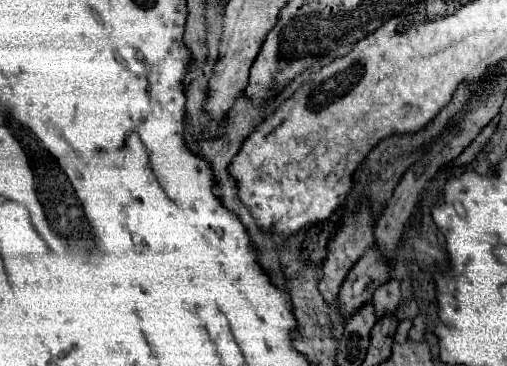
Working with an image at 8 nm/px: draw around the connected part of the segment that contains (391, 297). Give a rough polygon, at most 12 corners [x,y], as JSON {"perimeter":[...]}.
{"perimeter":[[400,280],[376,288],[372,304],[378,316],[400,302]]}

